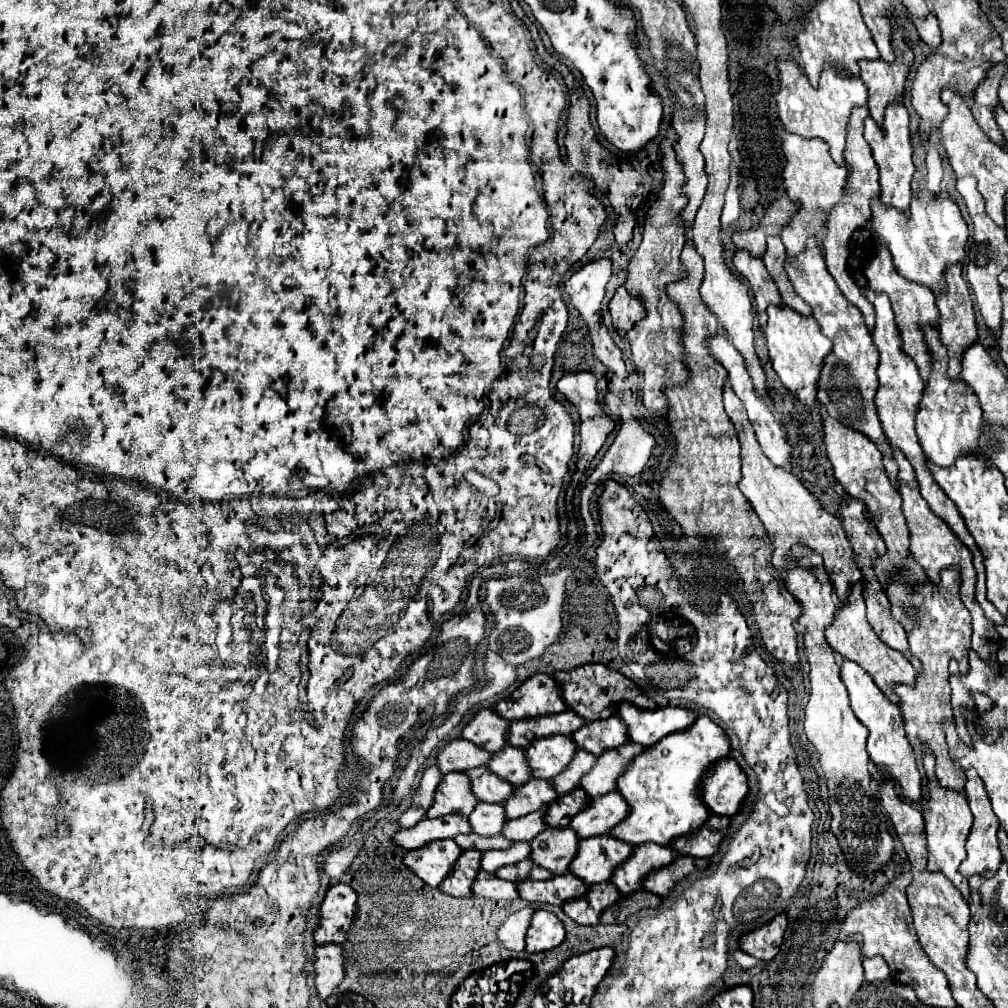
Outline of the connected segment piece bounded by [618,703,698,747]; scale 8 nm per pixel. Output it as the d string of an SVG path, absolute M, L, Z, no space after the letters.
M618 705L618 715L630 729L630 741L642 743L644 747L656 745L662 737L688 729L696 721L696 713L684 707L660 707L660 709L638 709L636 705Z

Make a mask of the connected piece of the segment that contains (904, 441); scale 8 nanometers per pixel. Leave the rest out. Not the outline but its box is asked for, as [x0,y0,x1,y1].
[865,289,1006,625]

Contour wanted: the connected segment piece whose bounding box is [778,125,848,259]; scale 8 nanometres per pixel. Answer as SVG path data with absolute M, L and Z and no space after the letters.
M778 125L780 137L782 137L782 147L784 155L788 159L786 169L784 169L784 187L790 199L794 199L800 205L800 211L794 215L790 225L784 229L782 243L786 247L786 255L790 259L796 259L808 243L808 237L816 237L816 241L822 245L828 227L826 227L826 217L830 209L844 197L846 181L848 181L848 169L840 167L828 153L828 145L818 139L804 139L792 133L786 133Z

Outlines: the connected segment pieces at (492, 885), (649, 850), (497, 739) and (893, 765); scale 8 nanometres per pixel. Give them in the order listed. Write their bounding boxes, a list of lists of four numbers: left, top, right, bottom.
[[474,873,518,899],[610,845,678,895],[462,709,510,753],[842,659,922,803]]

